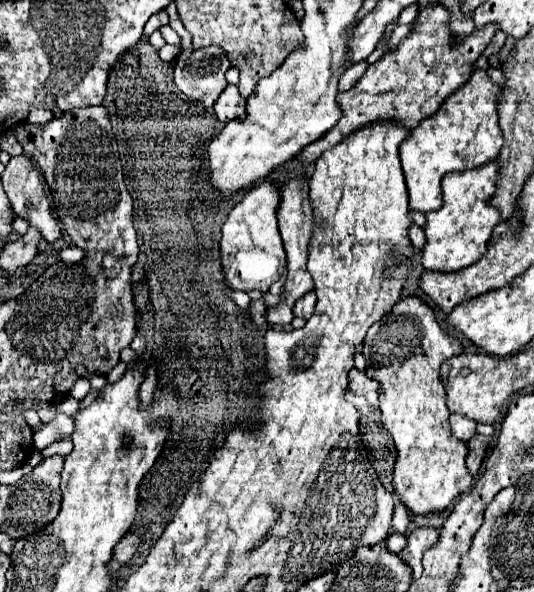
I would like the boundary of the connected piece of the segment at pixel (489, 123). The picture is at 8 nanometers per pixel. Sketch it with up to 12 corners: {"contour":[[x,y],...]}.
{"contour":[[474,70],[400,144],[412,210],[502,148],[500,86]]}

